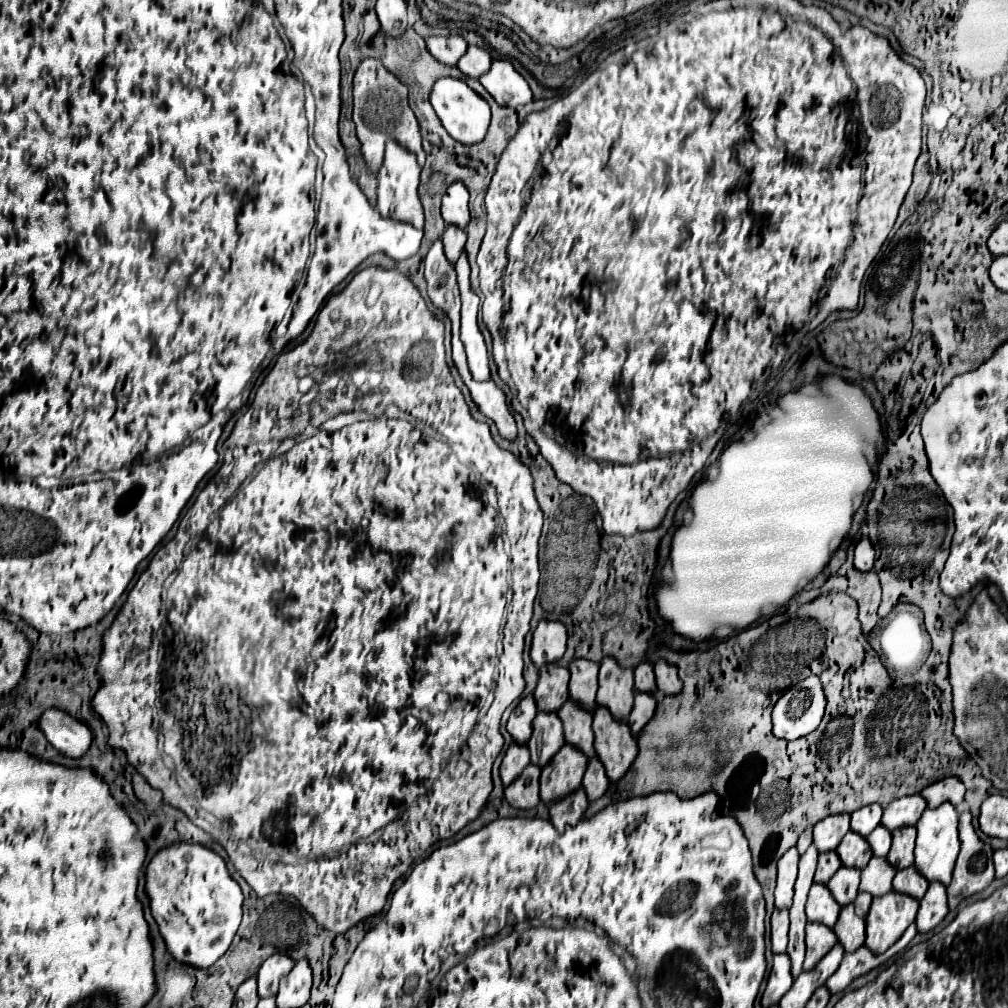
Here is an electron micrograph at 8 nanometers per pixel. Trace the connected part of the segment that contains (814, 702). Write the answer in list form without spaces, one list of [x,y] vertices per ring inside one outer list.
[[[816,675],[792,685],[772,711],[772,733],[778,739],[794,741],[810,735],[824,715],[824,693]]]

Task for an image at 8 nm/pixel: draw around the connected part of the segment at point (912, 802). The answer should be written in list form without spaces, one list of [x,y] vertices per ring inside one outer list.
[[[916,793],[916,795],[908,795],[908,797],[900,797],[894,799],[882,815],[882,825],[890,831],[906,827],[906,825],[916,825],[916,821],[920,819],[920,815],[926,809],[926,799]]]

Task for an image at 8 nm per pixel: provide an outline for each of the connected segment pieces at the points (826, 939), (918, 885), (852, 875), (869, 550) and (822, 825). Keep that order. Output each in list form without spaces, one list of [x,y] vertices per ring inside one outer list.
[[[808,923],[806,925],[806,961],[804,971],[814,969],[814,965],[836,945],[836,935],[830,927]]]
[[[906,867],[896,873],[894,877],[894,891],[910,895],[914,899],[922,899],[928,889],[928,881],[916,871],[916,867]]]
[[[852,867],[838,869],[836,875],[826,883],[832,897],[842,907],[848,905],[850,901],[854,901],[854,897],[858,895],[858,885],[860,885],[860,871],[852,869]]]
[[[862,537],[854,545],[854,569],[870,571],[874,565],[874,547],[868,537]]]
[[[828,815],[814,825],[814,845],[822,851],[834,851],[842,837],[850,831],[850,815]]]

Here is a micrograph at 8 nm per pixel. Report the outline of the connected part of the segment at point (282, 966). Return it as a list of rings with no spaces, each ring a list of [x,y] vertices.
[[[276,953],[276,955],[268,957],[256,975],[258,977],[258,995],[274,997],[278,993],[278,985],[282,981],[282,977],[286,977],[292,967],[294,967],[294,961],[288,955]]]

